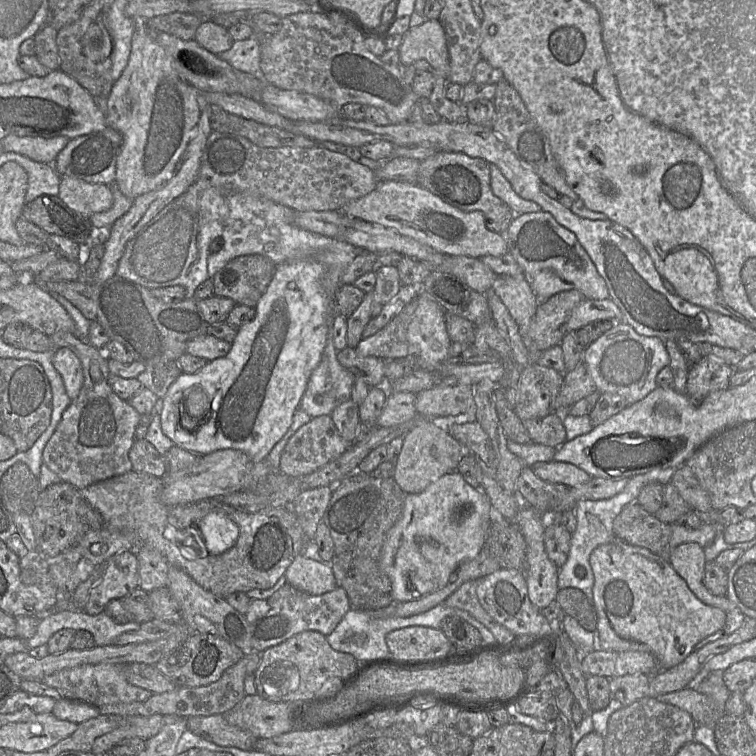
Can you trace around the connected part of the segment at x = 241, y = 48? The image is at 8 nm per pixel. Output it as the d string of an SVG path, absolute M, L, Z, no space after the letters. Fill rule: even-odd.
M255 36L234 41L229 50L219 53L217 56L233 68L248 73L260 81L266 81L260 67L260 41Z

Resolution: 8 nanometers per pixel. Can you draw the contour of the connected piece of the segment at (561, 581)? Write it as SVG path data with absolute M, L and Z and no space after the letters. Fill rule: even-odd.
M668 467L663 469L655 469L651 472L638 474L629 478L626 487L618 494L600 500L579 500L575 506L574 511L577 518L577 526L575 531L571 534L570 550L565 564L558 570L558 588L577 588L584 592L587 599L593 603L593 585L594 575L589 562L589 557L592 551L602 544L612 542L615 539L613 532L613 521L615 517L621 512L624 506L631 502L635 502L640 490L647 484L657 482L663 486L671 482L671 478L678 467ZM578 566L582 566L586 570L586 575L583 578L575 574Z

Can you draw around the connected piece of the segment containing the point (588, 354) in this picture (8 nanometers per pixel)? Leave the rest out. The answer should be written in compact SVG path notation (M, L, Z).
M617 322L598 339L583 350L583 362L587 366L591 377L600 393L613 393L624 397L629 404L642 400L658 385L656 376L659 371L669 365L669 356L664 341L654 336L643 336L638 334L625 322Z

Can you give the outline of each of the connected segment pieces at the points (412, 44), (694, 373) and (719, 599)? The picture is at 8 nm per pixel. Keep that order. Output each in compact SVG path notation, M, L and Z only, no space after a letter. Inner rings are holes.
M427 20L410 28L403 36L398 49L401 66L413 65L418 60L426 60L432 73L449 77L450 61L446 35L438 20Z
M703 357L688 371L686 395L693 403L700 403L712 391L727 388L734 369L722 361Z
M687 542L678 545L671 551L668 562L703 603L717 607L724 612L729 612L736 608L736 605L726 595L713 595L706 588L704 584L706 559L704 549L699 544Z

